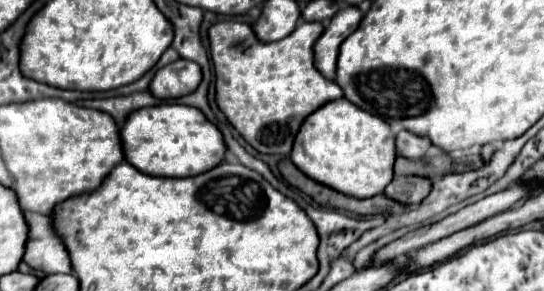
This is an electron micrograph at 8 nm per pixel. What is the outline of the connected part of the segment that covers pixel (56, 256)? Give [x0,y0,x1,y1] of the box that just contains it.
[22,213,72,273]

